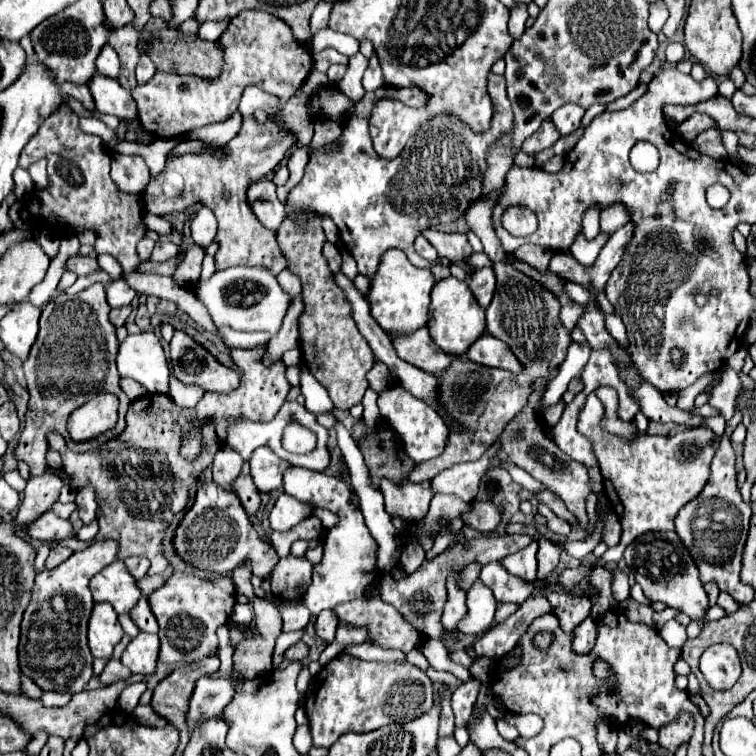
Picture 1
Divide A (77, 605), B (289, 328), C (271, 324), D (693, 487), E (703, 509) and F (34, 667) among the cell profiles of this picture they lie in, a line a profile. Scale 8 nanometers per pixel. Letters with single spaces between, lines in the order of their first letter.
A F
B
C
D
E

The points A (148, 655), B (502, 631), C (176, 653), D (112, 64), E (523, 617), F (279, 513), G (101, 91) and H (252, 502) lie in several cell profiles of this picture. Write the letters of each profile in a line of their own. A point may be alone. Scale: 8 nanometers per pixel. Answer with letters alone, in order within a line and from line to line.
A
B E
C
D
F
G
H

